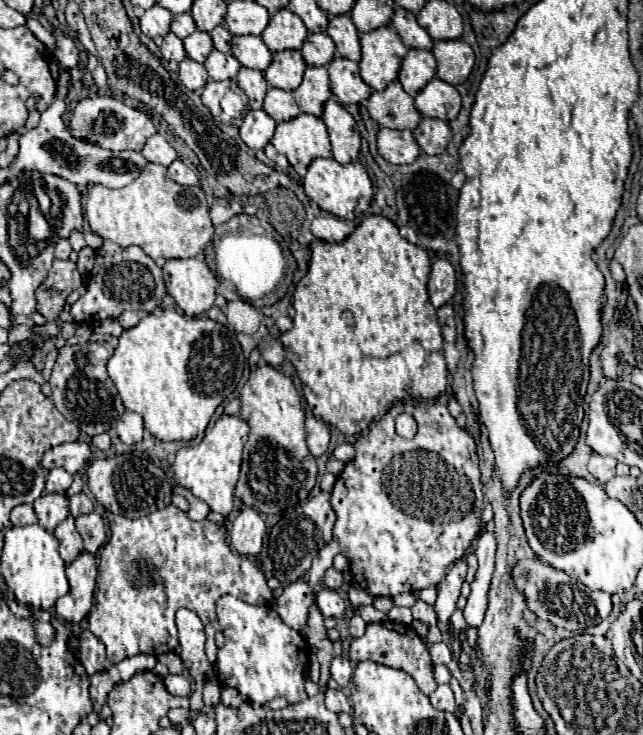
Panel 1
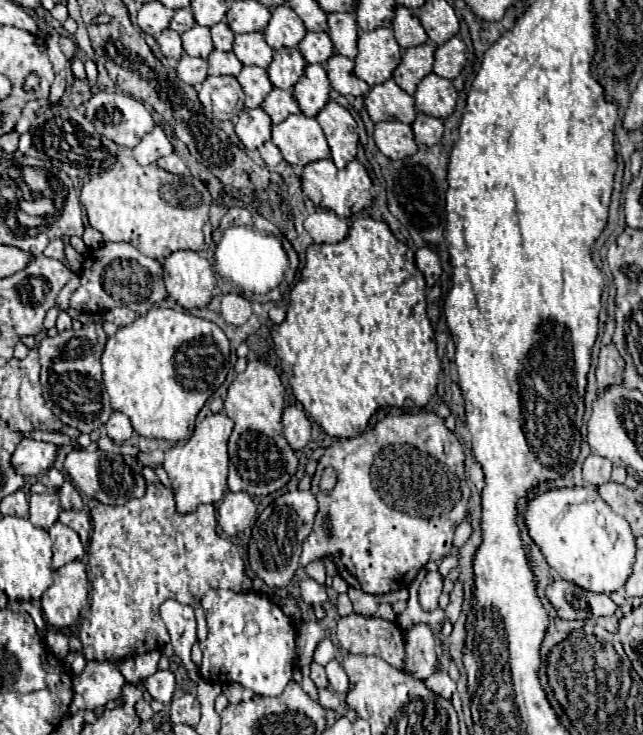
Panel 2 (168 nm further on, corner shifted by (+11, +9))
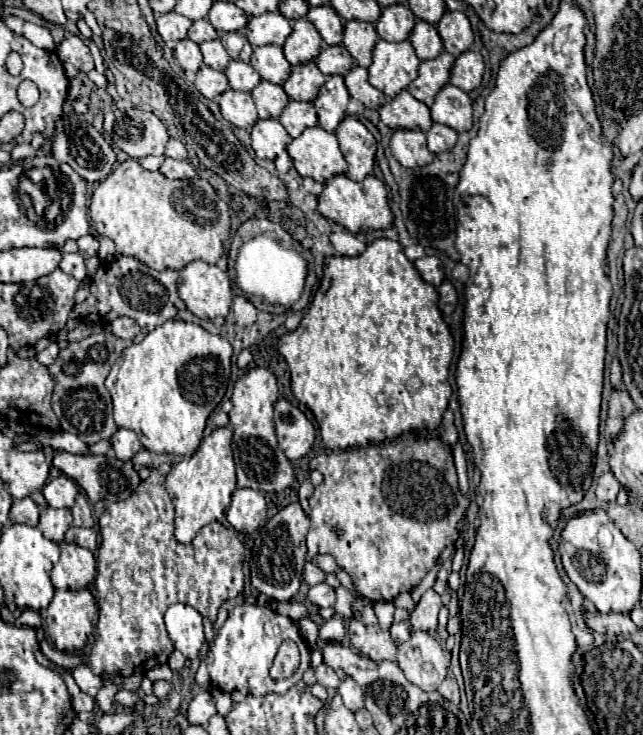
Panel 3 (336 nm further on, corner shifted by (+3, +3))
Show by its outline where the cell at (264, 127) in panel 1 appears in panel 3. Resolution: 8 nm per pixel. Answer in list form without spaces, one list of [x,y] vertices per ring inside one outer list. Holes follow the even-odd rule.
[[[258,120],[252,126],[252,148],[258,158],[274,160],[282,152],[286,152],[286,146],[290,142],[288,132],[284,132],[284,126],[278,120]]]

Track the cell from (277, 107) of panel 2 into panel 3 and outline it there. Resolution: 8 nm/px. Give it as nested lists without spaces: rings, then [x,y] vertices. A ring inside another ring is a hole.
[[[296,100],[288,102],[288,106],[284,108],[284,112],[278,120],[292,138],[300,136],[306,128],[318,124],[314,104],[312,102],[296,102]]]

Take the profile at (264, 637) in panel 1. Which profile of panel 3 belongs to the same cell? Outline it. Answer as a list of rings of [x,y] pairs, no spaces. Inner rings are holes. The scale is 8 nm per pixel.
[[[240,604],[240,606],[232,608],[224,626],[218,630],[216,640],[214,640],[214,644],[208,652],[206,664],[208,664],[208,670],[210,670],[212,686],[216,686],[224,692],[240,690],[242,694],[254,694],[254,696],[262,696],[262,694],[268,694],[268,692],[284,694],[298,680],[302,680],[302,674],[310,668],[310,648],[304,642],[304,638],[300,636],[294,620],[290,620],[288,616],[276,614],[274,610],[262,608],[262,606],[256,606],[256,604]],[[286,638],[294,640],[300,648],[300,668],[296,670],[294,676],[290,676],[286,680],[272,680],[268,670],[272,666],[272,660],[276,656],[278,646]]]

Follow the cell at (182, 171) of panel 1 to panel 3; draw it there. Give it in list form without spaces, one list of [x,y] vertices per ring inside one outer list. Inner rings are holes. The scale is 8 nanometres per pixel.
[[[166,158],[162,162],[162,166],[160,166],[160,172],[166,178],[170,178],[170,180],[176,180],[176,178],[194,178],[196,176],[194,166],[190,166],[184,160],[174,160],[174,158]]]

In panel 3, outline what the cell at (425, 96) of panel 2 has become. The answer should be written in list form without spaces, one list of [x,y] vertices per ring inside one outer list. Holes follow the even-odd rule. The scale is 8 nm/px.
[[[446,84],[432,104],[432,120],[438,124],[446,124],[454,128],[456,132],[466,132],[472,128],[472,102],[470,96],[452,86]]]

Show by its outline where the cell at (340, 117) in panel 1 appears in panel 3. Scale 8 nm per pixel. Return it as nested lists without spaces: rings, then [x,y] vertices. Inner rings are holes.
[[[346,116],[342,120],[336,136],[340,142],[340,150],[348,162],[348,178],[354,182],[362,182],[374,170],[376,138],[360,120],[352,116]]]

